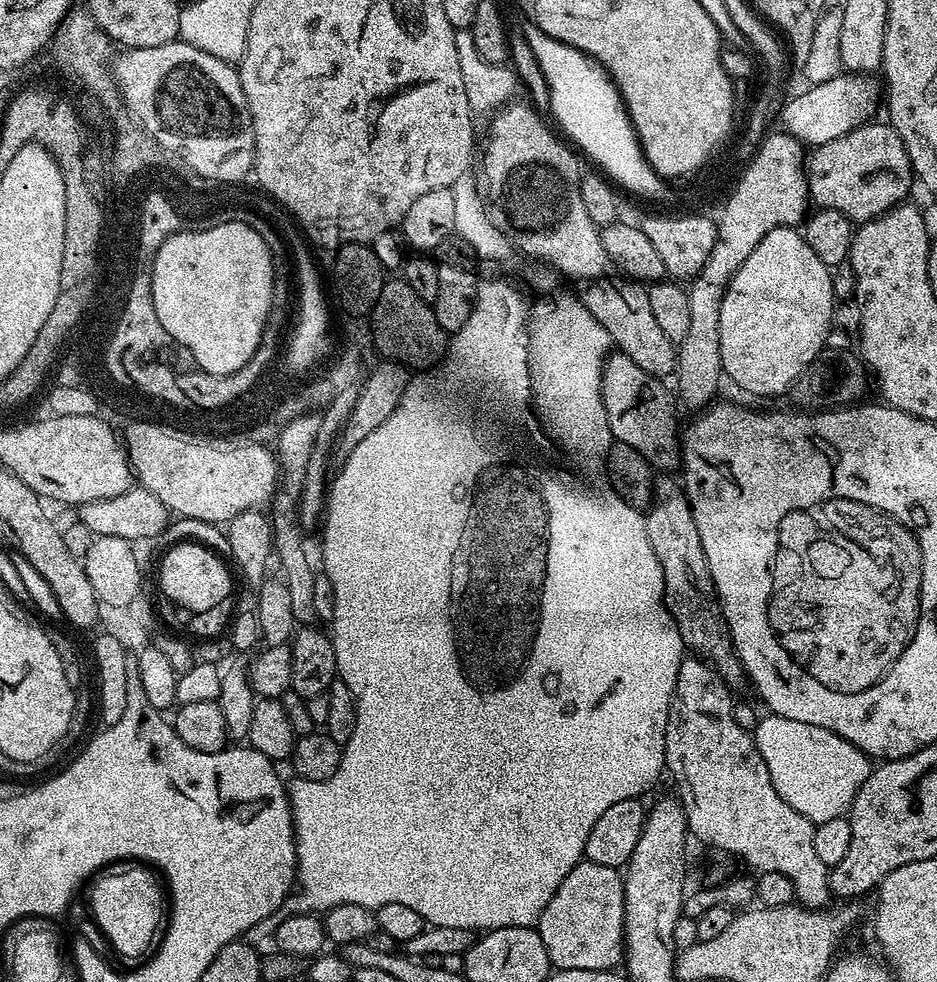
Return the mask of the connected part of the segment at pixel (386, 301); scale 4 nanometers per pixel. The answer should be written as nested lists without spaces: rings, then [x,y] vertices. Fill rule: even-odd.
[[[402,278],[389,279],[378,294],[370,313],[371,339],[380,347],[380,356],[405,366],[432,366],[441,359],[446,348],[446,334],[438,326],[432,305],[427,304]]]

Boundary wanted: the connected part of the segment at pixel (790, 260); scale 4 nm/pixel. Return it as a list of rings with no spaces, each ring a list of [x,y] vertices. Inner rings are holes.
[[[796,228],[770,230],[770,234],[750,250],[750,258],[738,266],[722,298],[722,310],[718,314],[718,350],[723,375],[752,396],[780,396],[787,388],[789,391],[825,351],[824,343],[832,328],[832,307],[836,304],[832,276],[822,258],[806,246]]]

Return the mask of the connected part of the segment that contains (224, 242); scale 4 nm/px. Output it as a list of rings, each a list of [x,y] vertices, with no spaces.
[[[237,220],[204,226],[201,232],[181,230],[161,246],[153,262],[154,310],[158,310],[158,322],[162,322],[168,337],[188,348],[199,371],[226,376],[246,366],[258,350],[271,306],[274,282],[272,256],[258,230]]]

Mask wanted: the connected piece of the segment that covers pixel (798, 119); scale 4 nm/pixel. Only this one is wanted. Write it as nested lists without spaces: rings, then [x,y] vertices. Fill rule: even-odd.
[[[841,74],[830,78],[830,82],[822,82],[821,84],[813,84],[805,87],[805,92],[800,92],[796,97],[794,95],[788,98],[784,107],[779,112],[779,123],[782,125],[783,131],[789,136],[795,136],[801,144],[805,146],[815,146],[817,144],[825,144],[826,142],[834,142],[834,138],[842,138],[842,134],[846,134],[850,130],[859,128],[861,124],[867,124],[873,119],[872,116],[876,112],[876,107],[882,104],[882,88],[879,83],[872,81],[873,77],[868,74]]]

